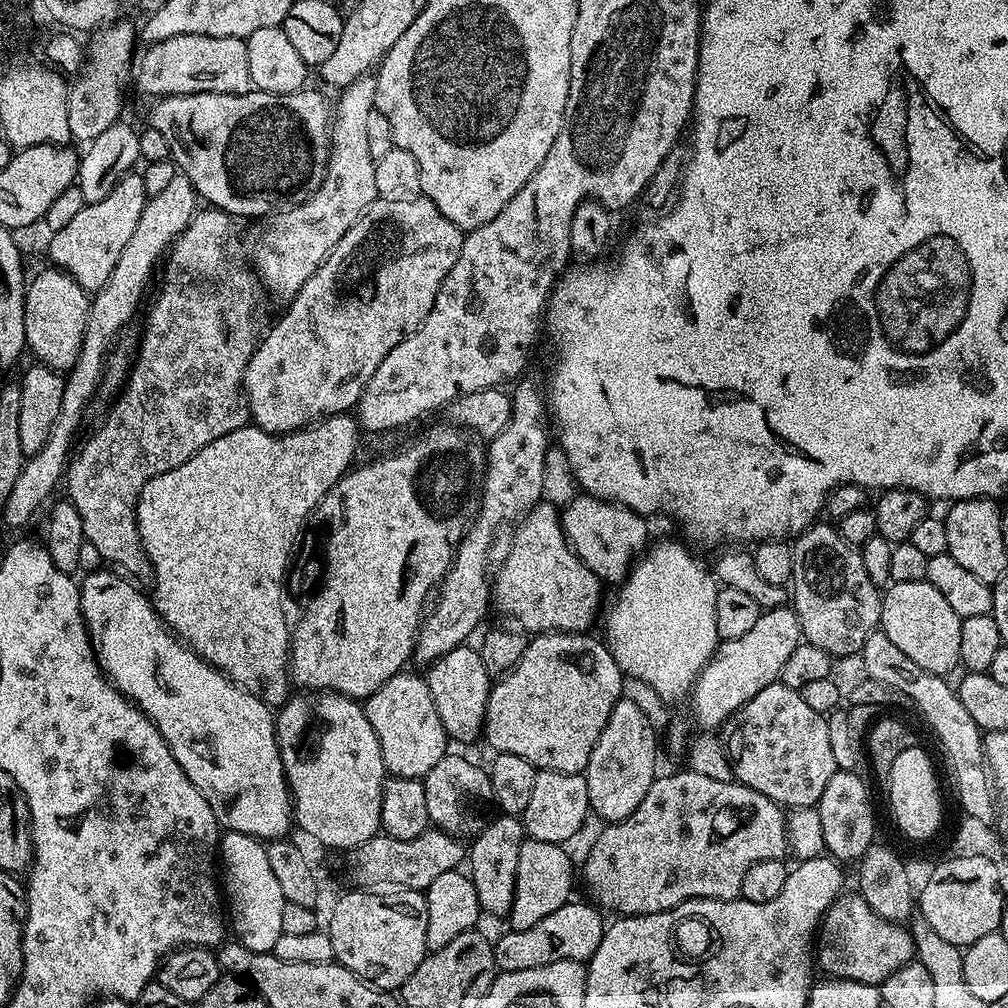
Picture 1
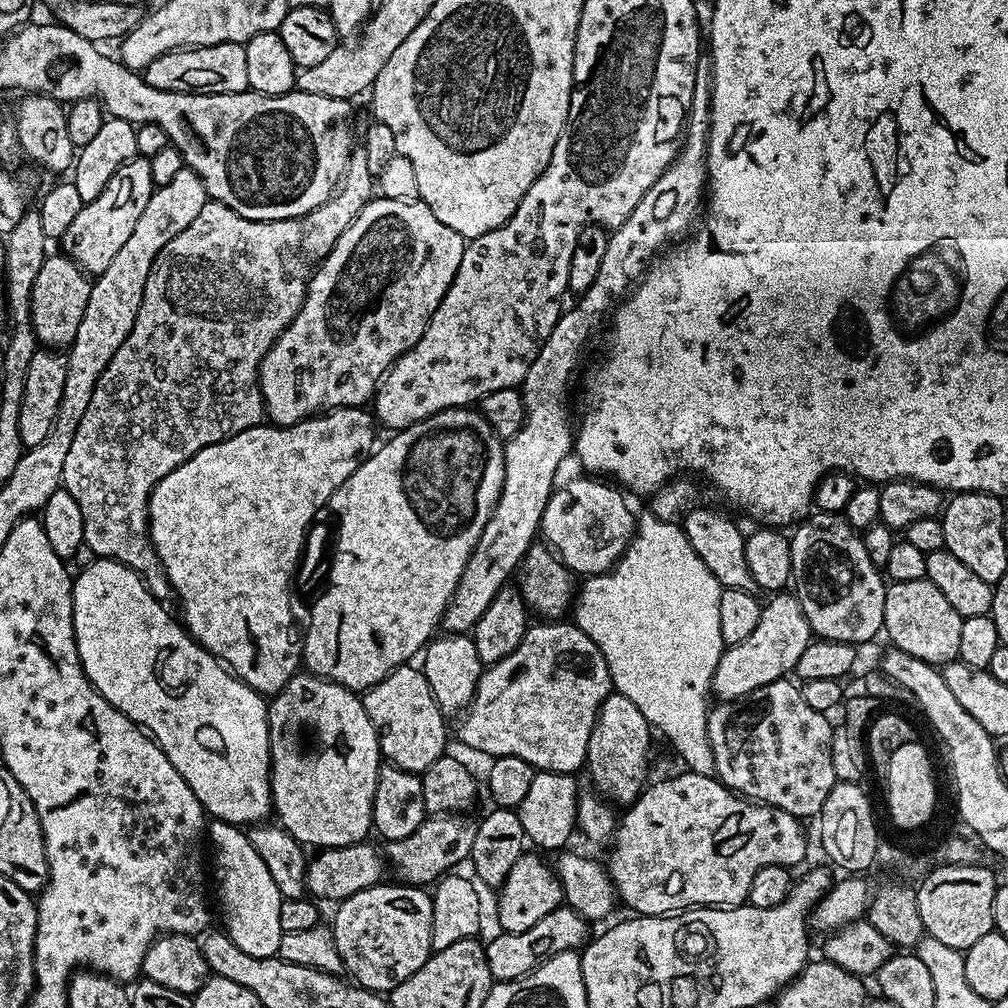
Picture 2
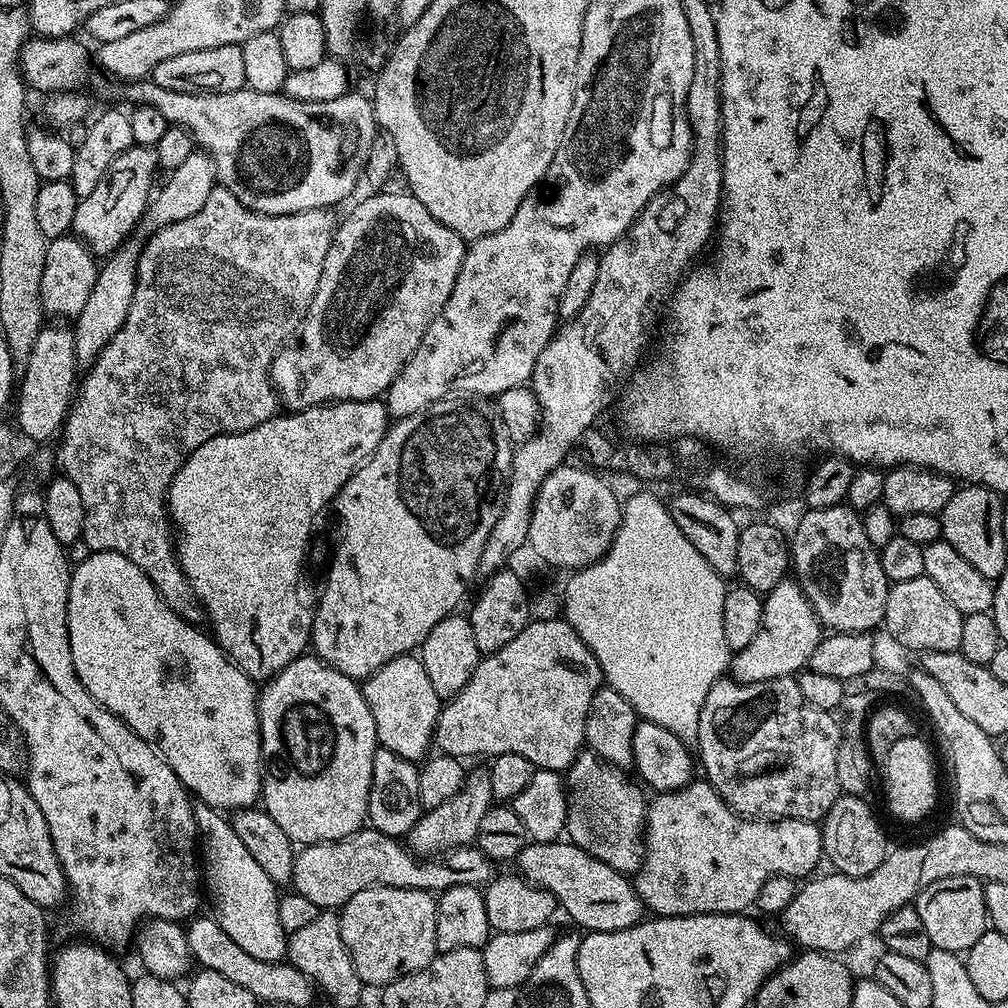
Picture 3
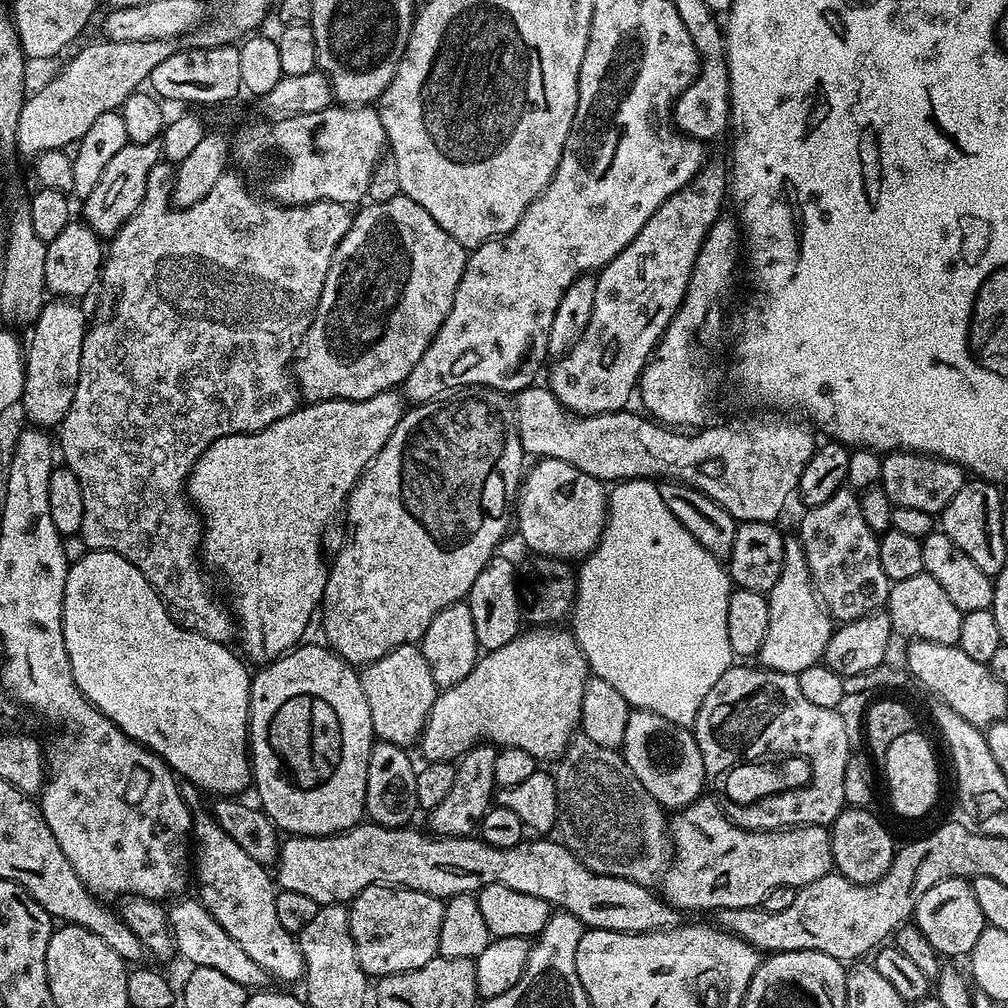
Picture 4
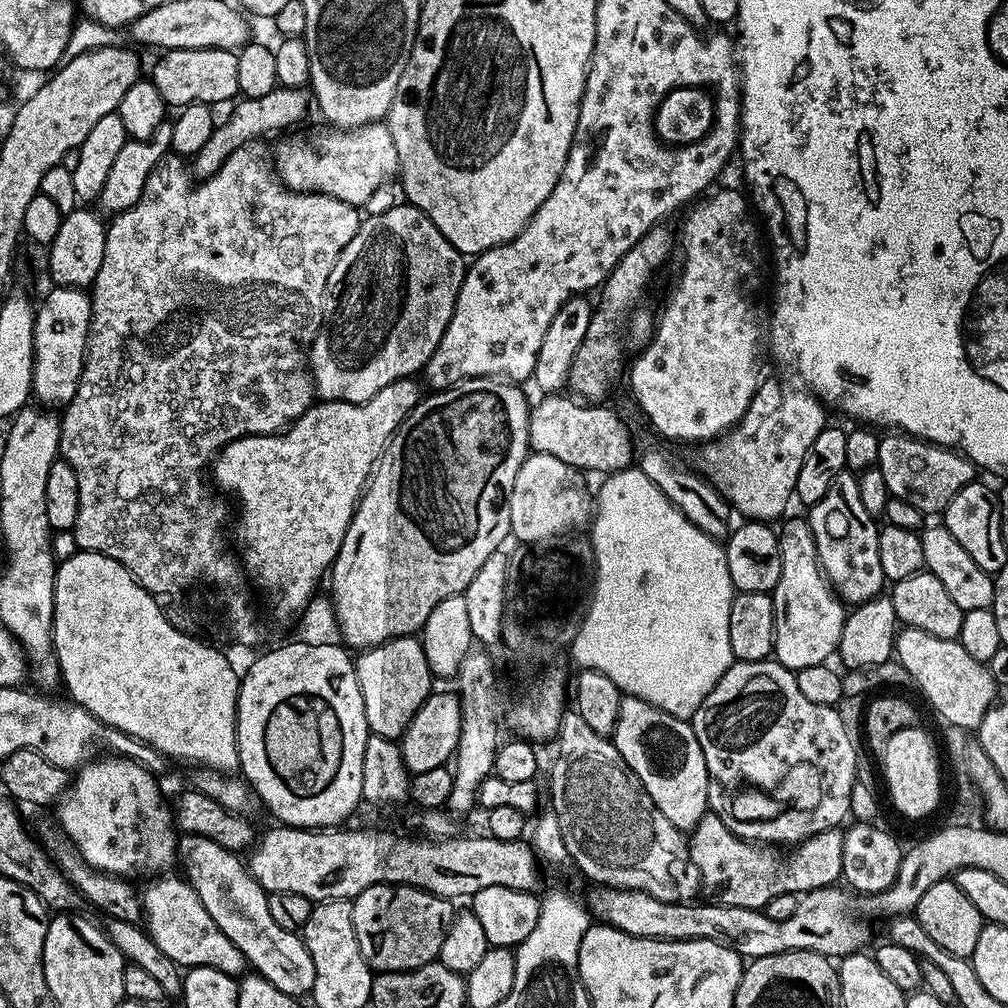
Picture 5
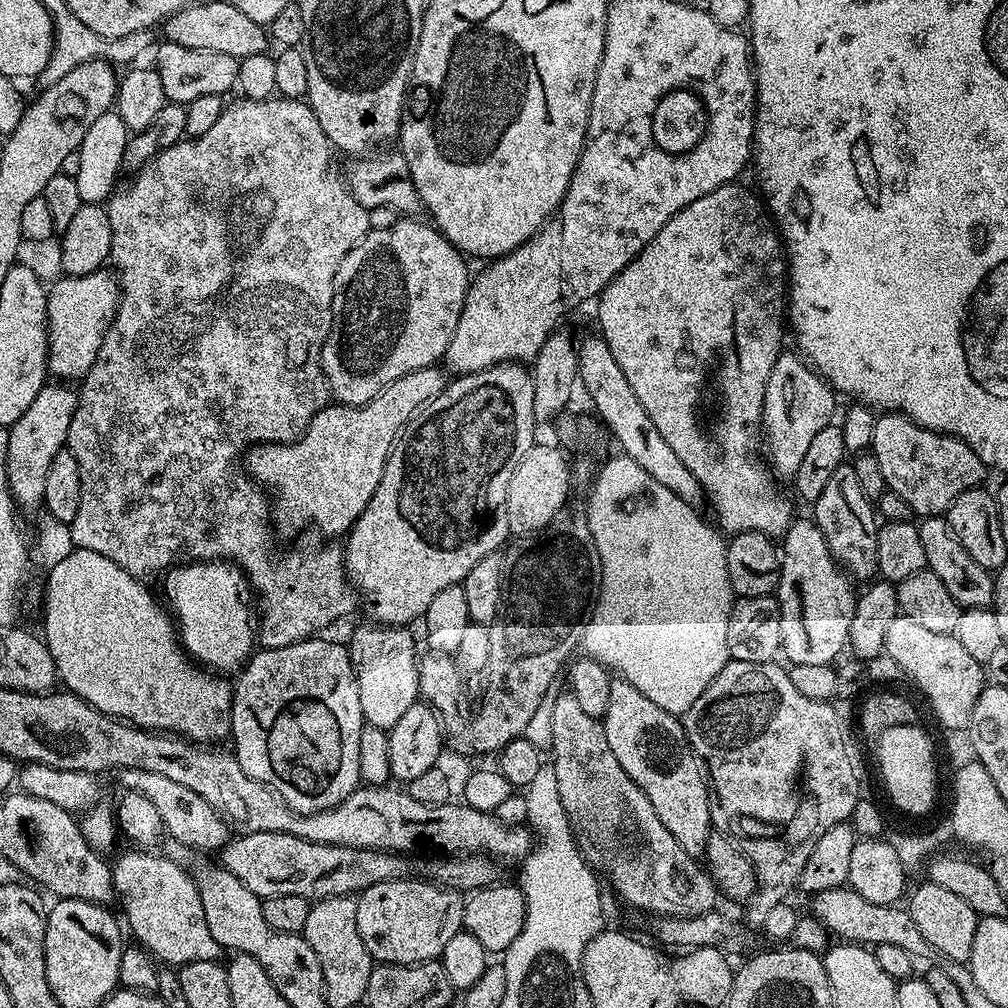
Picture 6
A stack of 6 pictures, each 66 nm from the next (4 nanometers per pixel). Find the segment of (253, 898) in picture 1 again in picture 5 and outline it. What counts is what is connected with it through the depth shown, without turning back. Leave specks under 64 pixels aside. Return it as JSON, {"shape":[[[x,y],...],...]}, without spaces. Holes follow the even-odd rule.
{"shape":[[[184,834],[178,840],[178,864],[184,867],[183,875],[192,889],[202,898],[202,906],[210,913],[210,918],[218,922],[222,934],[242,950],[245,961],[252,964],[259,975],[265,976],[270,983],[278,986],[282,994],[290,994],[297,998],[309,995],[314,986],[314,958],[310,958],[310,950],[306,950],[303,939],[290,930],[282,930],[278,922],[270,914],[268,893],[252,896],[252,892],[244,892],[244,896],[232,896],[232,900],[224,900],[224,904],[212,904],[212,888],[256,888],[260,883],[248,871],[248,865],[237,853],[226,846],[220,846],[210,838],[202,838]]]}

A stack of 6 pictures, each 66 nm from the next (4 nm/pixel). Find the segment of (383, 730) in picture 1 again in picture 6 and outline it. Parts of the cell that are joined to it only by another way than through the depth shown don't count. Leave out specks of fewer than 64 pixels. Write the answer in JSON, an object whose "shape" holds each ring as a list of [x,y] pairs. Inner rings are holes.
{"shape":[[[371,626],[360,628],[352,636],[350,651],[358,682],[358,698],[362,702],[365,725],[385,730],[393,728],[421,699],[420,660],[416,654],[416,640],[404,626]]]}

